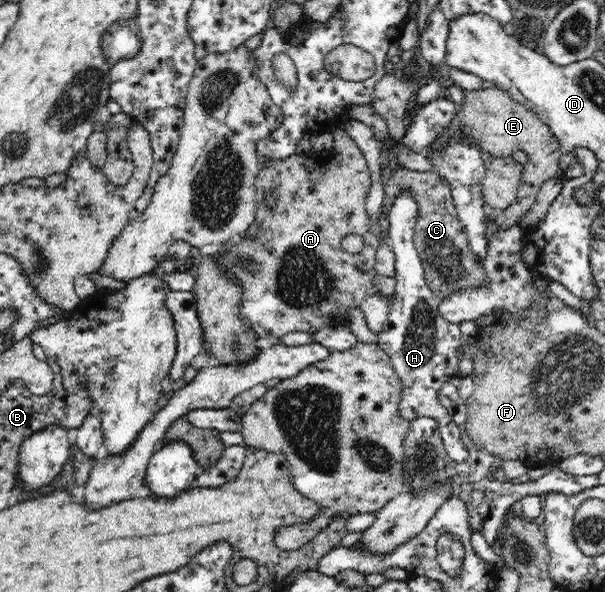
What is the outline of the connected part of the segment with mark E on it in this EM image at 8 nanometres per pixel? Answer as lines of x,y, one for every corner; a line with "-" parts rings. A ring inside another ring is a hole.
493,85
481,90
464,91
463,103
460,104
453,123
444,130
444,134
436,138
430,146
432,151
443,151
445,144
456,137
456,140
470,139
474,141
485,157
510,157
513,152
523,150
528,154
528,162
522,165
520,187
517,198
508,208
493,215
493,221
499,229
509,229
518,224
526,216
529,208
536,202
544,181
561,176
560,145
551,129
528,107
515,102
508,92

